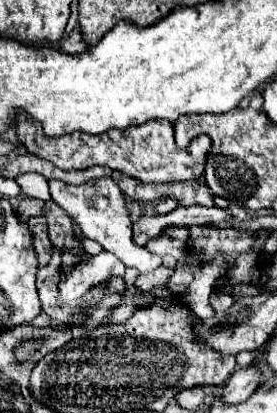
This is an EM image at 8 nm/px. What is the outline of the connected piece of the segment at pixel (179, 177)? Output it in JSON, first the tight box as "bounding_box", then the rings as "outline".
{"bounding_box":[17,115,211,183],"outline":[[[25,115],[17,117],[17,139],[27,147],[29,153],[55,163],[61,169],[87,169],[93,165],[107,165],[119,169],[129,177],[149,183],[185,181],[197,179],[205,169],[205,157],[211,147],[209,135],[195,137],[189,147],[179,149],[173,139],[171,121],[149,121],[149,125],[137,125],[137,129],[113,129],[113,133],[98,135],[88,133],[65,134],[65,137],[45,137],[37,121],[25,121]]]}

